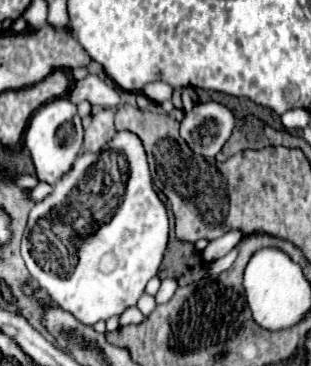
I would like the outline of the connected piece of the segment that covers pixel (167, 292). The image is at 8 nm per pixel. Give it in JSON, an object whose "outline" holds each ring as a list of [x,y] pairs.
{"outline":[[[164,279],[162,281],[162,287],[160,287],[160,291],[156,293],[156,303],[160,305],[160,303],[166,303],[172,295],[174,295],[174,291],[176,291],[176,281],[174,279]]]}

